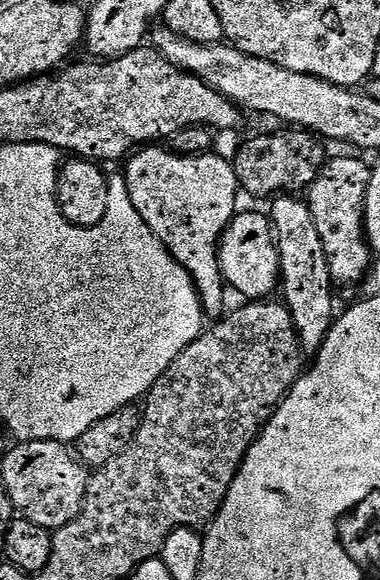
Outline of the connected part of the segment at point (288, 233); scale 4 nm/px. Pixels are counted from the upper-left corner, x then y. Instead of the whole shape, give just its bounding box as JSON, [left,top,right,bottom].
[268,193,336,356]

